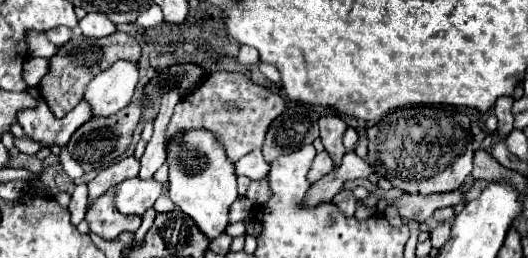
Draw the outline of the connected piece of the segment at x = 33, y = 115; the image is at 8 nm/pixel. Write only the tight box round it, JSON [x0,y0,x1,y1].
[19,99,91,147]

